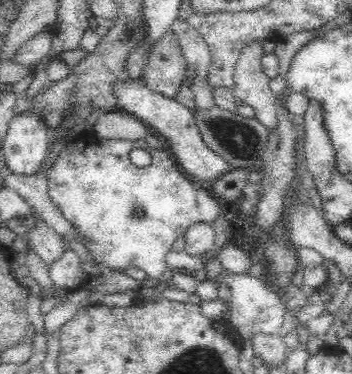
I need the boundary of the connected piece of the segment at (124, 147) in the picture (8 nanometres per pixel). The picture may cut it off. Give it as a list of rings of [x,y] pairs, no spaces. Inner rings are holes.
[[[84,132],[65,145],[63,151],[59,153],[59,157],[55,159],[55,164],[48,174],[48,193],[51,195],[54,205],[59,207],[61,214],[82,233],[84,239],[86,239],[86,247],[88,247],[95,260],[98,261],[100,267],[106,266],[110,267],[109,269],[119,269],[119,267],[122,268],[125,266],[139,267],[145,273],[147,279],[158,279],[162,273],[167,271],[169,267],[165,263],[166,255],[168,252],[171,252],[171,246],[177,241],[180,234],[183,234],[189,228],[189,225],[199,223],[199,221],[212,224],[214,219],[219,215],[219,212],[221,212],[221,206],[218,203],[217,197],[213,195],[210,185],[195,182],[190,177],[187,177],[172,158],[172,153],[169,149],[164,148],[159,150],[147,146],[144,138],[136,139],[135,141],[127,139],[105,139],[105,141],[101,141],[93,133],[88,136]],[[132,149],[147,150],[152,157],[151,165],[148,167],[136,167],[129,158],[129,153],[131,153]]]

